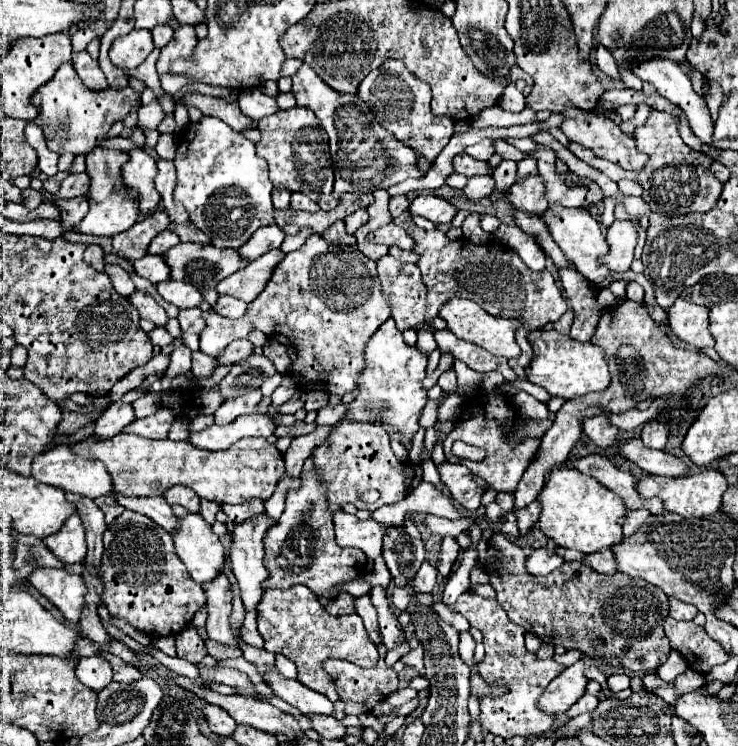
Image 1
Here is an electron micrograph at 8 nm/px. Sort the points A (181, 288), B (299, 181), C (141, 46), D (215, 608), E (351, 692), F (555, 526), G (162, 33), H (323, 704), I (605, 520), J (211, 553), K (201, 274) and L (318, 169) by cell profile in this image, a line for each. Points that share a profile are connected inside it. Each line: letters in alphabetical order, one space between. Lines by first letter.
A
B L
C
D
E
F I
G
H
J
K

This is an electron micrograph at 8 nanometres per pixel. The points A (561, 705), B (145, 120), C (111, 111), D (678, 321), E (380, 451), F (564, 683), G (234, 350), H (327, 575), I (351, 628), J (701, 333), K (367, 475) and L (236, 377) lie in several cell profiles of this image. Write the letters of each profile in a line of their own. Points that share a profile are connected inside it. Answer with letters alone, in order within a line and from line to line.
A F
B
C
D J
E K
G
H
I
L

